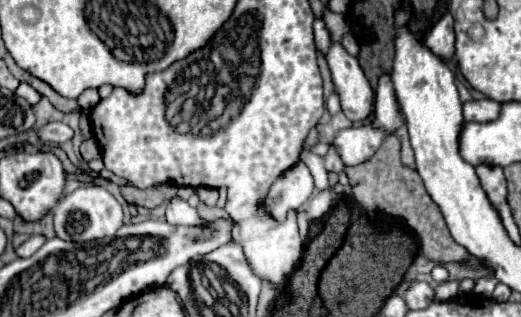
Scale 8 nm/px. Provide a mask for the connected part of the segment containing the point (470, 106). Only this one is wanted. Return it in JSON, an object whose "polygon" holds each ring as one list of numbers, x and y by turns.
{"polygon":[[490,98,470,100,470,102,462,104,462,114,464,114,466,122,490,122,490,120,498,118,500,104]]}

